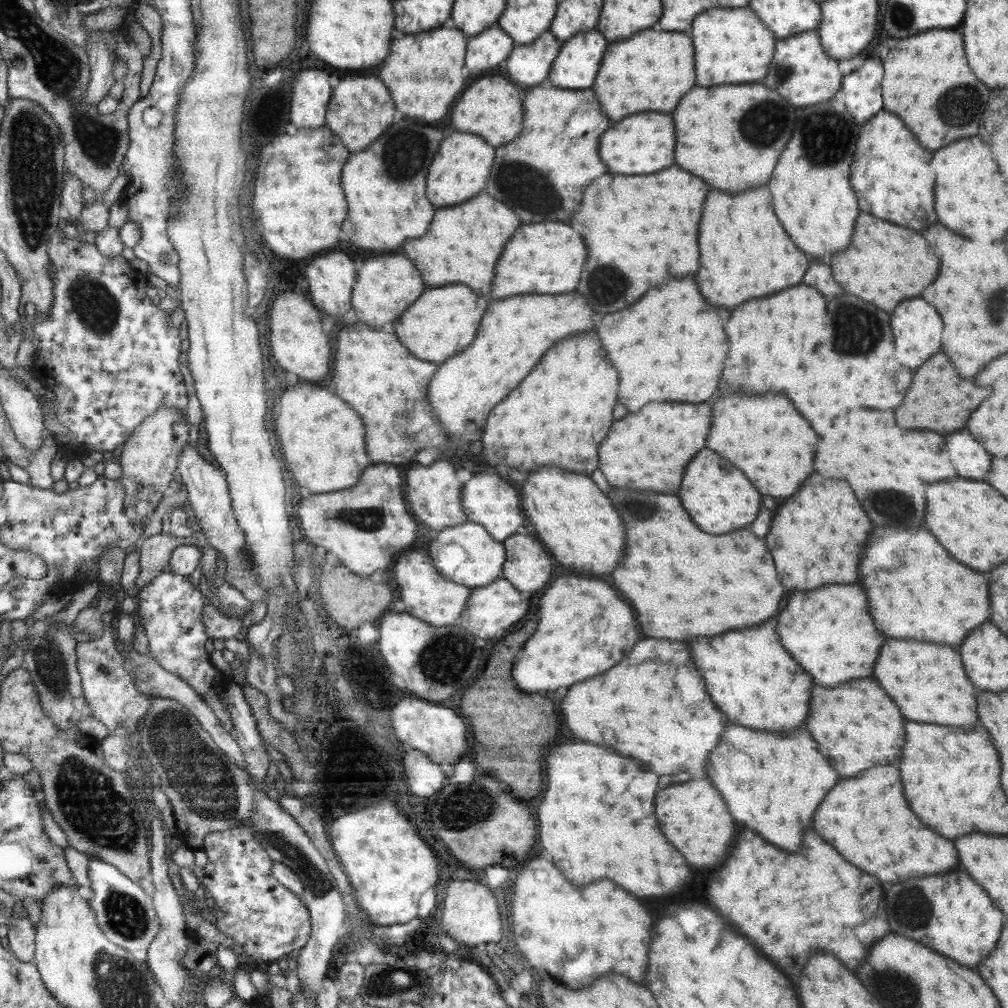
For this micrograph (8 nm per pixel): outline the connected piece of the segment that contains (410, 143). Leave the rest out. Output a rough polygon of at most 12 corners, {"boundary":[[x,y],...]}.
{"boundary":[[400,118],[344,166],[346,238],[390,252],[428,232],[444,134]]}

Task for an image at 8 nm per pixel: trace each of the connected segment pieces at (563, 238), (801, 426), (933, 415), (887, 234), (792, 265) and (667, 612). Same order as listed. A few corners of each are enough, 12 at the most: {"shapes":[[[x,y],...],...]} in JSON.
{"shapes":[[[522,224],[490,298],[574,292],[586,264],[568,224]],[[782,394],[720,396],[708,448],[792,496],[818,436]],[[936,354],[896,408],[900,428],[952,434],[990,396]],[[860,212],[836,282],[886,312],[938,274],[928,242]],[[768,186],[712,190],[696,280],[734,308],[800,284]],[[608,498],[612,580],[646,636],[716,636],[778,614],[750,528],[706,534],[680,500]]]}

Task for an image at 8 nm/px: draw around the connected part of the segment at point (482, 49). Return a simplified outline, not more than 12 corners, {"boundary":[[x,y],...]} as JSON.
{"boundary":[[500,26],[468,42],[468,70],[488,74],[514,50]]}

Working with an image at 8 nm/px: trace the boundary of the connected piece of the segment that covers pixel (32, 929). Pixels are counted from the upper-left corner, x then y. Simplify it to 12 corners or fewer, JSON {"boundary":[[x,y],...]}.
{"boundary":[[11,920],[8,938],[22,962],[37,960],[37,926]]}

